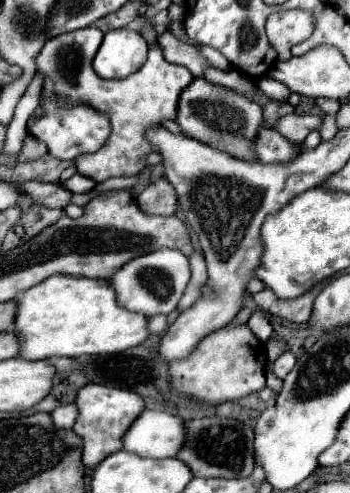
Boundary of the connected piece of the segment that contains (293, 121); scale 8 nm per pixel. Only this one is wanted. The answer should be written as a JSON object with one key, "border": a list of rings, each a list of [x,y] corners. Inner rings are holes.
{"border":[[[291,113],[291,115],[283,115],[271,129],[287,137],[291,143],[303,143],[307,133],[319,129],[319,125],[321,125],[321,117]]]}

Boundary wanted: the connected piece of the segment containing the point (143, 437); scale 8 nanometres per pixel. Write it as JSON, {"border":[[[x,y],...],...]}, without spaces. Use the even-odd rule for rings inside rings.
{"border":[[[145,409],[145,413],[129,427],[129,433],[125,435],[123,441],[125,451],[137,453],[141,457],[153,457],[153,459],[175,457],[183,445],[185,445],[185,421],[177,415],[165,411],[151,411],[151,409]]]}

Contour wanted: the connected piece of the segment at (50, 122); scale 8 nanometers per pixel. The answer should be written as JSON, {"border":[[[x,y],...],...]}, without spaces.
{"border":[[[51,99],[45,103],[43,117],[31,117],[29,119],[29,133],[39,137],[49,147],[49,153],[57,159],[75,159],[81,153],[95,153],[103,147],[111,133],[109,119],[103,113],[97,113],[95,109],[89,109],[85,105],[71,105],[57,109],[57,101]]]}

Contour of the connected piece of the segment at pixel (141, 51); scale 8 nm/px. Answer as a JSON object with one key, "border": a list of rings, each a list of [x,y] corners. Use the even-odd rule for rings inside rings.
{"border":[[[131,29],[109,31],[93,59],[93,69],[103,79],[123,79],[141,69],[147,59],[145,39]]]}

